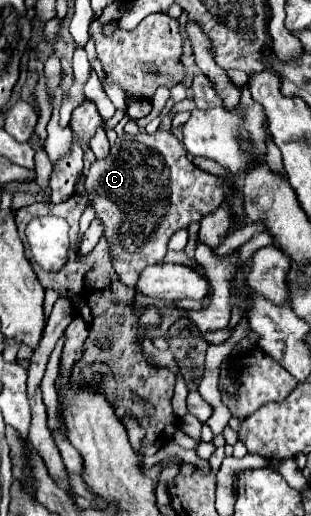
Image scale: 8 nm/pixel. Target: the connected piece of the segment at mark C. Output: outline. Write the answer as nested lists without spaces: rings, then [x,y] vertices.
[[[157,128],[155,134],[121,134],[111,144],[109,156],[91,164],[85,178],[85,194],[87,204],[95,210],[95,218],[103,224],[113,268],[121,284],[129,288],[137,282],[141,268],[163,262],[173,232],[199,222],[221,206],[225,198],[217,176],[201,172],[187,158],[185,146],[165,128]]]

